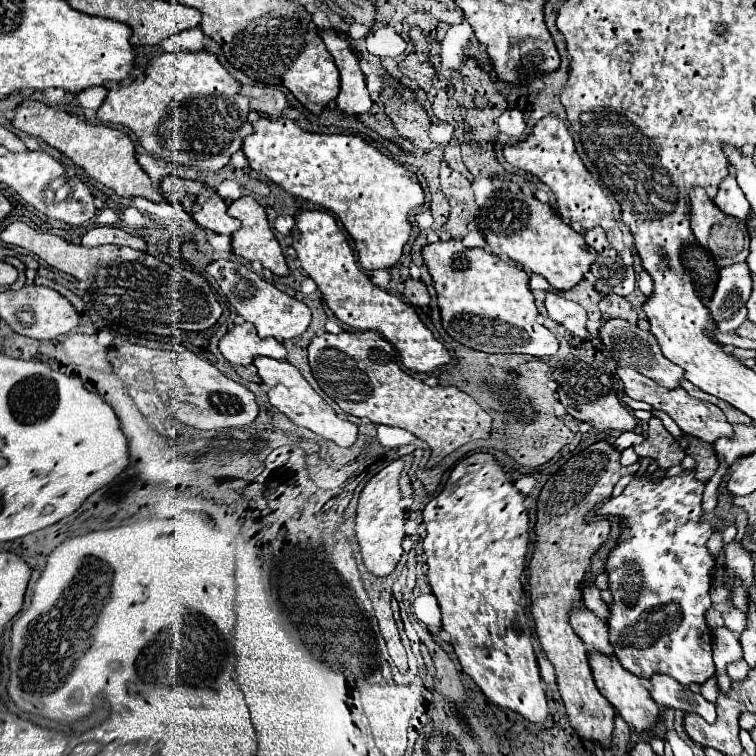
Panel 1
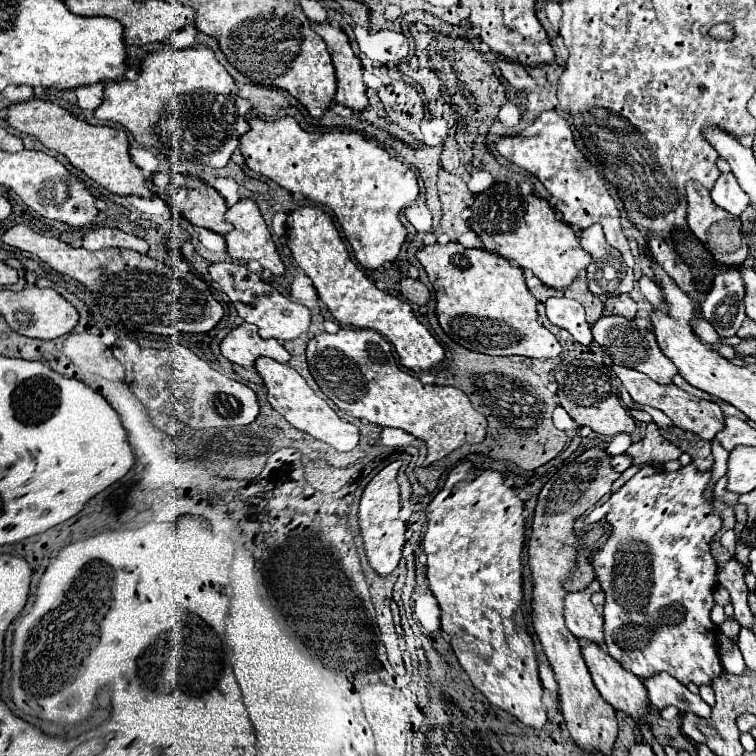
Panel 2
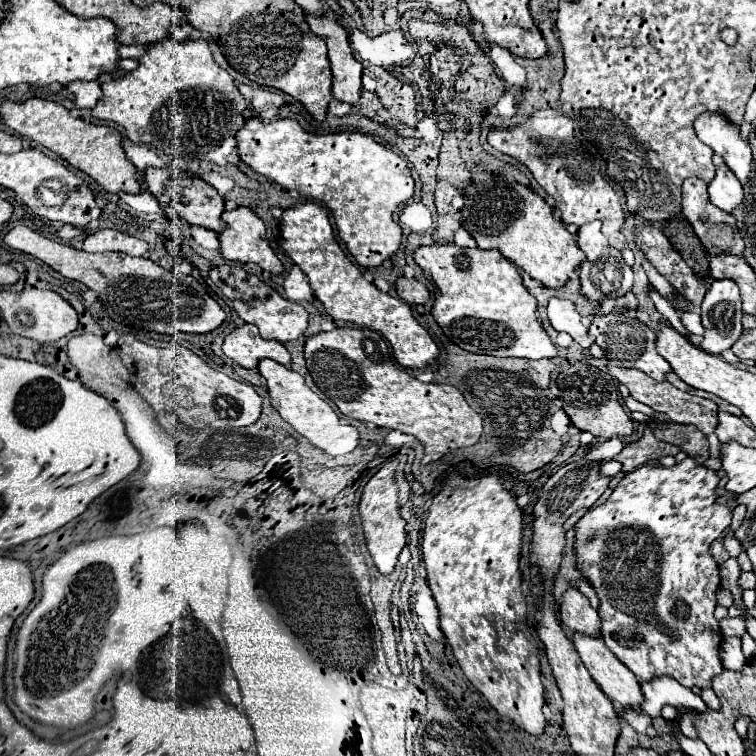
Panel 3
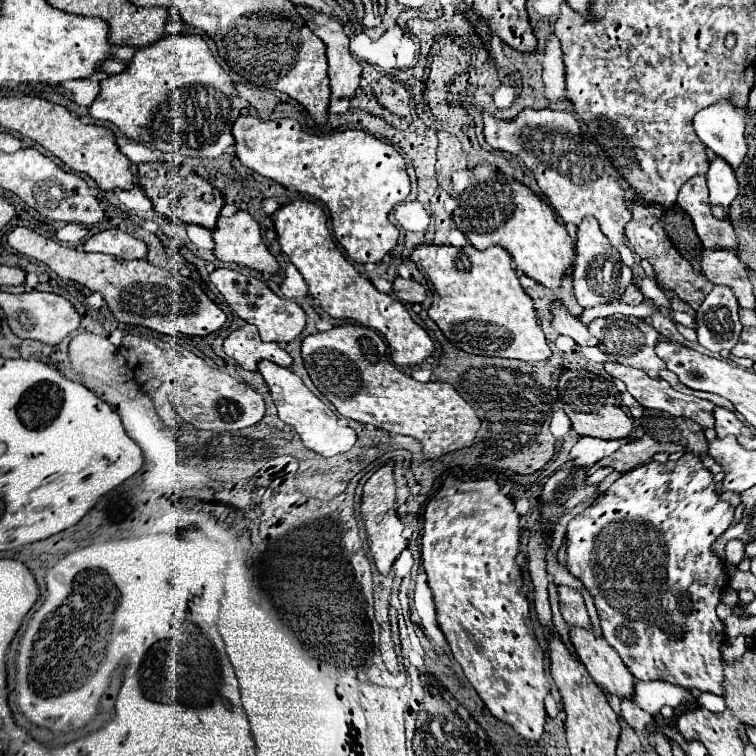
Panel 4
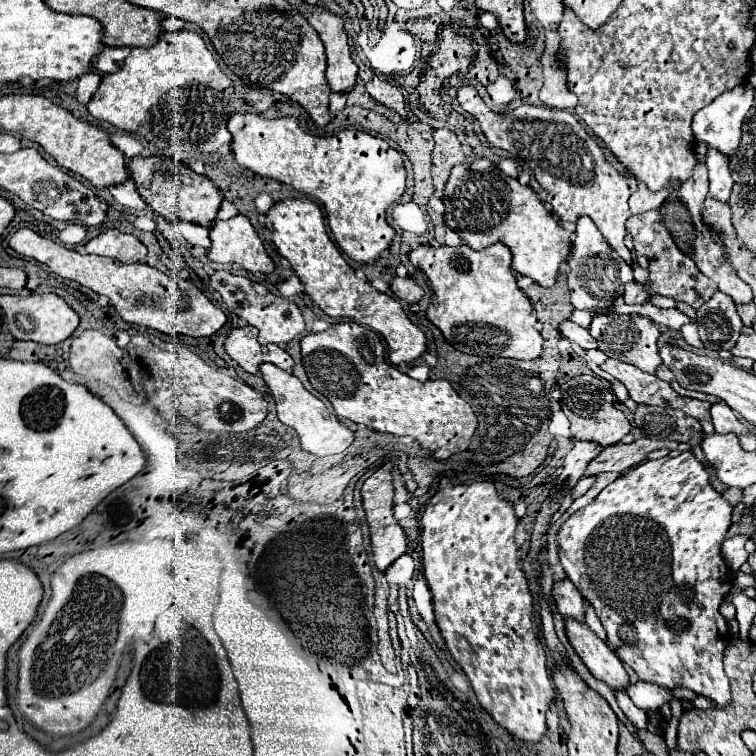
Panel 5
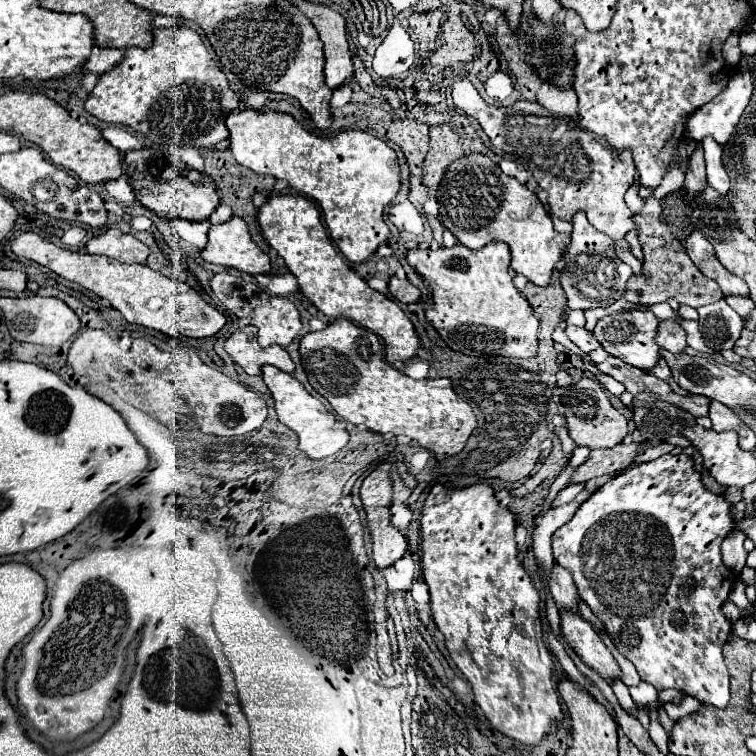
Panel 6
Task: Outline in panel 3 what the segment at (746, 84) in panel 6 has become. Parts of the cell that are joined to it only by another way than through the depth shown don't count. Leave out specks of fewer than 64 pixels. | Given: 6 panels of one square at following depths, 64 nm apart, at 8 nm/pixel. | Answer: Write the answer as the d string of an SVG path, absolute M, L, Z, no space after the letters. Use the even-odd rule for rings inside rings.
M704 114L694 124L698 138L708 144L716 154L720 154L736 178L746 186L752 172L752 150L750 144L740 138L736 126L728 124L722 116Z

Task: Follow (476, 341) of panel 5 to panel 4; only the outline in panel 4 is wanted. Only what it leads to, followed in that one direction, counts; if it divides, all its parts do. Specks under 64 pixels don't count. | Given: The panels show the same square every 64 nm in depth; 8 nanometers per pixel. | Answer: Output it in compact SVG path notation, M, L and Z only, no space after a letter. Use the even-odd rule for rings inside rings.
M422 244L412 252L410 260L420 270L424 270L426 276L430 278L438 298L434 298L428 314L456 348L470 352L470 354L520 358L520 360L546 360L552 356L552 350L550 350L550 346L544 338L544 332L538 324L534 302L520 286L512 258L504 248L492 246L488 250L476 250L474 246L456 248L456 246L448 246L448 244L442 244L442 246Z

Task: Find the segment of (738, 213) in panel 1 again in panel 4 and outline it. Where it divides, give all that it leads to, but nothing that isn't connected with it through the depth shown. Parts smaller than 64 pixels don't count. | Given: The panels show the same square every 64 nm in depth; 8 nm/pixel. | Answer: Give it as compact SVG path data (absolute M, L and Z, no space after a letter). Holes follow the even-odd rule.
M712 160L708 170L708 188L710 188L710 204L718 204L730 208L734 198L738 196L738 180L734 176L732 166L726 160Z

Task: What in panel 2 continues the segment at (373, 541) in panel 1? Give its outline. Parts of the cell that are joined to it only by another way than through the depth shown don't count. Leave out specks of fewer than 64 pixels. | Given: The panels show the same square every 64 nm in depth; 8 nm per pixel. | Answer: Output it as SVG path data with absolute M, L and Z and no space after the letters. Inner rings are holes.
M396 460L382 468L364 488L362 498L360 498L360 510L358 510L358 526L360 526L360 536L364 540L364 552L370 562L370 566L380 574L386 576L390 574L402 556L402 546L406 542L404 532L406 532L406 522L398 520L400 512L400 488L398 488L398 470L402 466L402 460Z

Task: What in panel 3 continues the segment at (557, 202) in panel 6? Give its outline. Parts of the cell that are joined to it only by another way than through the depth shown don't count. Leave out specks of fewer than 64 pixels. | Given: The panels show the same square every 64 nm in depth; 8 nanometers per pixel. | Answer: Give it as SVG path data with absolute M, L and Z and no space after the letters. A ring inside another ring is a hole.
M552 108L538 110L528 118L528 122L520 126L492 128L488 134L488 142L494 150L520 160L532 172L532 176L548 192L548 196L556 200L554 208L560 210L564 224L582 226L592 220L600 220L604 236L608 238L610 246L622 252L622 258L628 266L634 266L634 254L630 250L630 244L620 232L624 222L624 212L616 188L614 184L604 180L598 164L594 164L592 158L578 146L572 118Z

